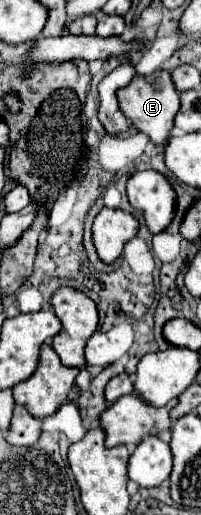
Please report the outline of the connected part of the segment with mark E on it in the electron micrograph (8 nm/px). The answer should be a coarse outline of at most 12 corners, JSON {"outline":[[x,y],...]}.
{"outline":[[169,71],[135,75],[119,89],[123,115],[167,143],[179,93]]}

